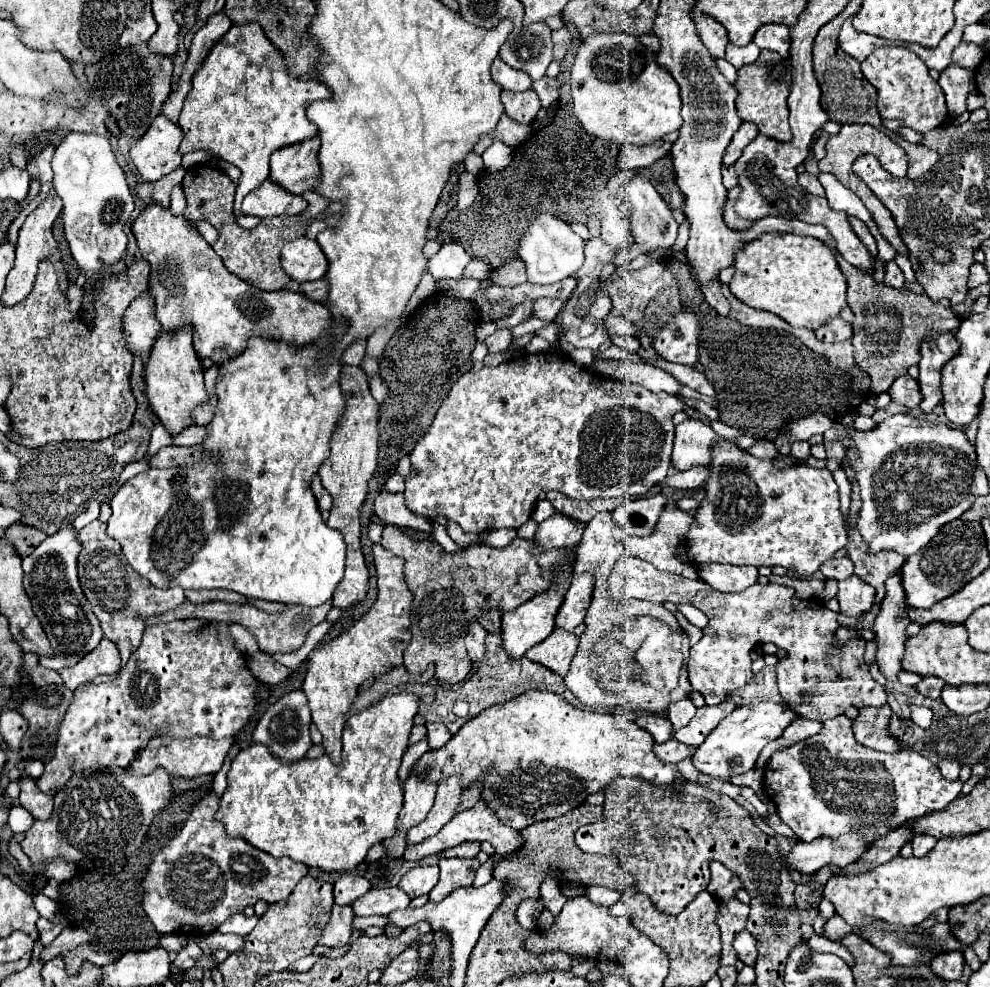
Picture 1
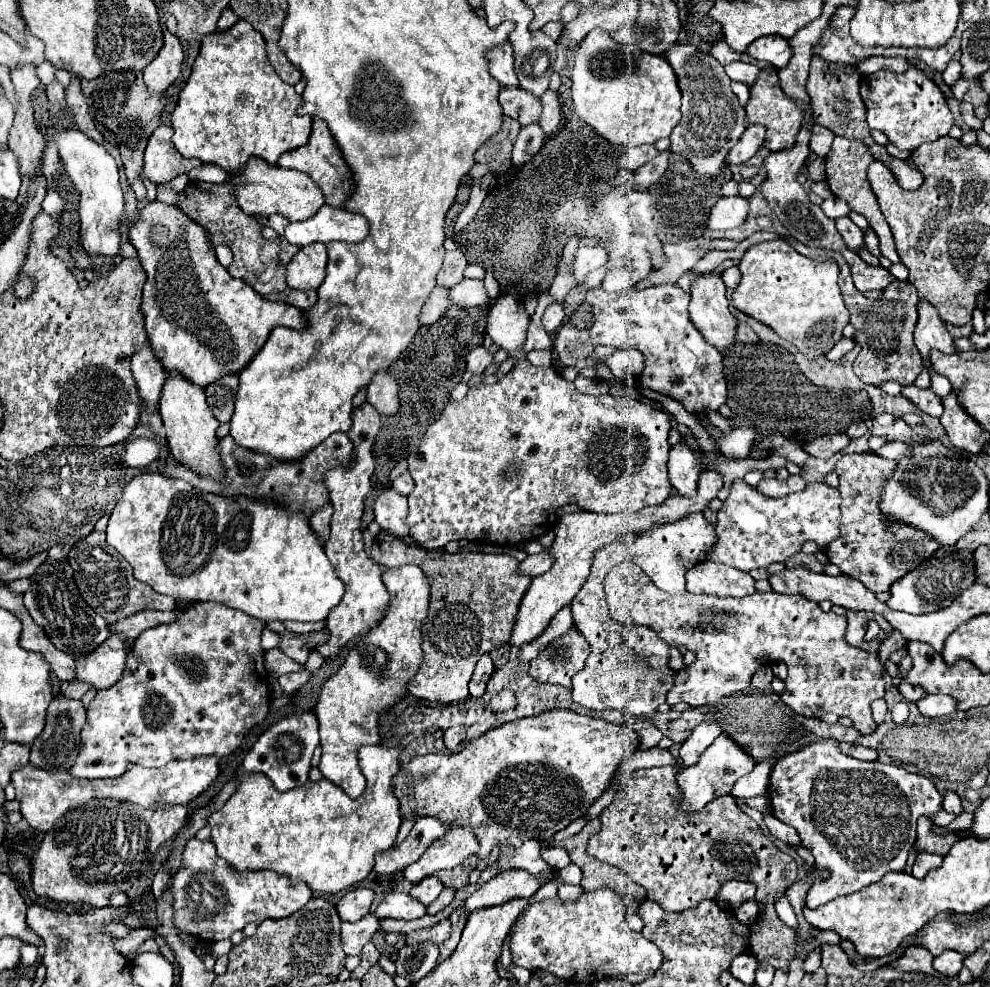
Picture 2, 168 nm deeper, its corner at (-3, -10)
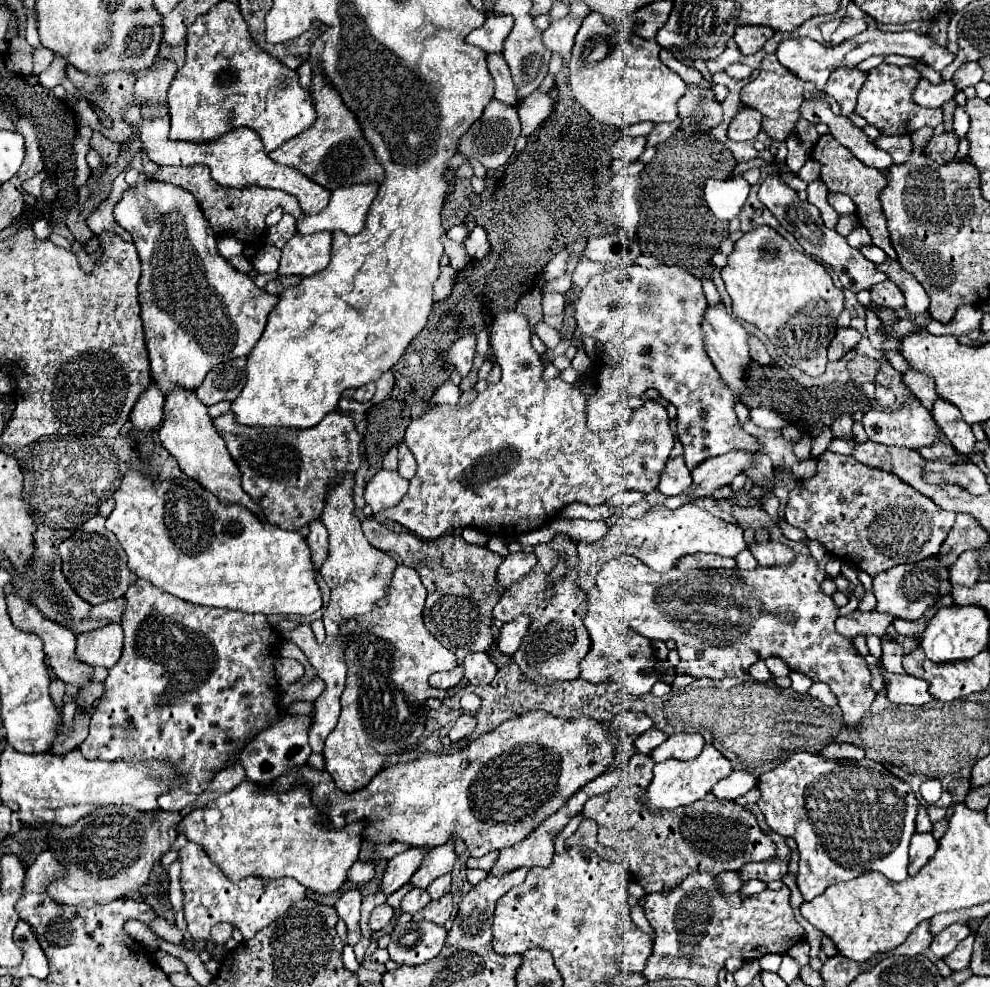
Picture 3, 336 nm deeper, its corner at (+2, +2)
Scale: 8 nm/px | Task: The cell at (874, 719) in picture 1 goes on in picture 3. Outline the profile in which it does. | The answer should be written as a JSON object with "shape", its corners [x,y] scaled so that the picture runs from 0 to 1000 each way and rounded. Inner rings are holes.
{"shape":[[[837,754],[829,762],[829,766],[839,770],[870,770],[874,768],[874,760],[862,754]]]}

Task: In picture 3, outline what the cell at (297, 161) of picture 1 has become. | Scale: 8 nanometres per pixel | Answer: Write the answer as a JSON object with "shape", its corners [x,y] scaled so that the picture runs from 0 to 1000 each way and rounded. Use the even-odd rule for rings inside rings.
{"shape":[[[316,73],[316,85],[312,89],[316,93],[316,101],[320,107],[320,122],[308,134],[292,140],[286,148],[272,154],[272,158],[286,168],[294,168],[314,180],[316,184],[324,186],[326,190],[338,193],[344,188],[355,188],[363,184],[387,184],[387,170],[375,150],[375,146],[367,140],[365,128],[340,91],[324,77],[324,73]]]}

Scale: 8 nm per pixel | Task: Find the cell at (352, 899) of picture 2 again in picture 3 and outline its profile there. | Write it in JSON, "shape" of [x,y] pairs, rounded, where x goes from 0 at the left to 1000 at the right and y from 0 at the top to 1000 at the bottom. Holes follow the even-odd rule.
{"shape":[[[353,902],[348,904],[340,916],[338,922],[342,926],[342,930],[348,932],[351,936],[351,956],[359,958],[365,952],[365,940],[363,940],[363,922],[365,922],[365,904],[363,902]]]}

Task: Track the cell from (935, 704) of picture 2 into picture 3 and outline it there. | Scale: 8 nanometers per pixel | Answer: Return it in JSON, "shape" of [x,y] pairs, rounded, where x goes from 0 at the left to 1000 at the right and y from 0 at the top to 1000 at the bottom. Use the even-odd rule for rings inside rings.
{"shape":[[[888,671],[888,681],[892,685],[892,697],[896,709],[900,713],[920,713],[920,715],[934,715],[942,709],[938,703],[938,693],[934,689],[922,687],[918,683],[902,683],[892,677]]]}

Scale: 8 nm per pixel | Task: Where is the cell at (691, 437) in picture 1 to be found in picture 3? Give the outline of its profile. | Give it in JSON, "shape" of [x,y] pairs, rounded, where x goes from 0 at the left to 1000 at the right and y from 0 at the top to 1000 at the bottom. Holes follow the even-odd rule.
{"shape":[[[680,464],[674,466],[670,478],[668,478],[668,490],[664,490],[664,496],[670,503],[684,503],[694,498],[698,492],[698,478],[692,472],[692,464]]]}

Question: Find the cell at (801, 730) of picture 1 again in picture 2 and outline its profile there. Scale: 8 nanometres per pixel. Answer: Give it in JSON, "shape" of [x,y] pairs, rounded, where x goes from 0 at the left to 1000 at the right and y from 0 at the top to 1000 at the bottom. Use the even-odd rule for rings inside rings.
{"shape":[[[780,766],[780,768],[772,768],[770,772],[766,772],[764,778],[762,778],[758,784],[749,786],[749,788],[741,794],[741,798],[739,798],[737,804],[739,804],[741,809],[752,811],[752,809],[766,806],[766,804],[774,802],[776,790],[778,790],[778,782],[780,782],[780,770],[782,770],[782,766]]]}

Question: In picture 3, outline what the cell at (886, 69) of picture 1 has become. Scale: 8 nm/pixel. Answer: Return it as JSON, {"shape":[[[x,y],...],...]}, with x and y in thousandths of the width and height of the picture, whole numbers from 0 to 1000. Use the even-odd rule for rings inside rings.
{"shape":[[[888,65],[886,69],[882,69],[876,77],[876,83],[872,85],[870,93],[868,93],[868,101],[866,101],[866,109],[864,113],[874,120],[878,126],[884,126],[890,136],[898,136],[898,138],[910,138],[910,136],[920,136],[932,128],[940,128],[944,130],[946,126],[953,124],[953,116],[951,111],[938,111],[938,109],[930,109],[920,101],[922,89],[928,83],[930,75],[920,69],[908,69],[902,65]]]}

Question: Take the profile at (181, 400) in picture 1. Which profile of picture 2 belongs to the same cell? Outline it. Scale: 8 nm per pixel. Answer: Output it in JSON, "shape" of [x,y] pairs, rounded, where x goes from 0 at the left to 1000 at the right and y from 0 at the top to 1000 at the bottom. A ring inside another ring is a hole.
{"shape":[[[172,377],[164,391],[160,415],[168,434],[168,446],[176,466],[198,476],[204,482],[222,484],[226,480],[220,460],[220,446],[218,446],[218,434],[222,432],[222,428],[212,417],[206,393],[184,383],[182,377]]]}

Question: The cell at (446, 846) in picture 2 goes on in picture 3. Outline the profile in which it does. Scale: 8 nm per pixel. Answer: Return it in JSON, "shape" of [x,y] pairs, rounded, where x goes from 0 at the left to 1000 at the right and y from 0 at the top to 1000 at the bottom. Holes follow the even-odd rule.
{"shape":[[[413,859],[411,863],[397,867],[391,875],[391,881],[389,881],[387,890],[385,890],[383,902],[389,908],[393,908],[399,902],[403,902],[405,898],[409,898],[415,892],[415,888],[421,883],[425,871],[429,869],[429,865],[431,865],[429,861],[431,859]]]}

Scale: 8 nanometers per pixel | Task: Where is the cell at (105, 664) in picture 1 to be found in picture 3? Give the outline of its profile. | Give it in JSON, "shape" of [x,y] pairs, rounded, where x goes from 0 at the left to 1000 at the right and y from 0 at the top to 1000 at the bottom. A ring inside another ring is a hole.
{"shape":[[[108,632],[94,640],[78,644],[78,667],[90,675],[114,677],[124,659],[122,632]]]}

